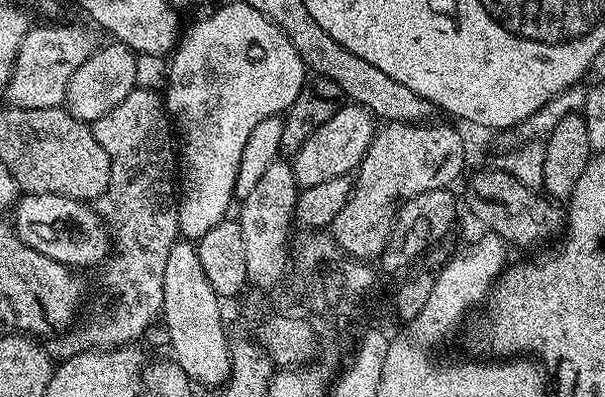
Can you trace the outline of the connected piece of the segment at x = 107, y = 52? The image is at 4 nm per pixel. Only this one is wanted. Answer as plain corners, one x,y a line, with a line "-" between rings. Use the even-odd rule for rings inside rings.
116,40
110,43
110,46
98,47
97,51
75,70
71,83
67,86
65,108
81,122
93,123
136,89
138,74
136,51

